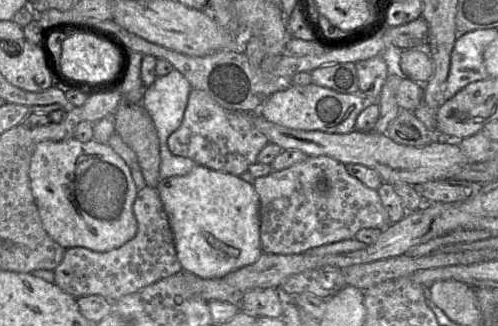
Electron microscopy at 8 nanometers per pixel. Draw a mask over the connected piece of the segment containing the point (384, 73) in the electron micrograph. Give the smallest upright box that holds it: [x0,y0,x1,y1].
[356,55,389,102]

